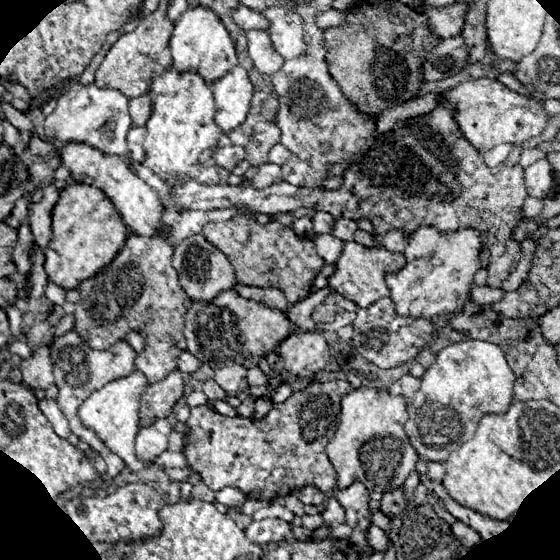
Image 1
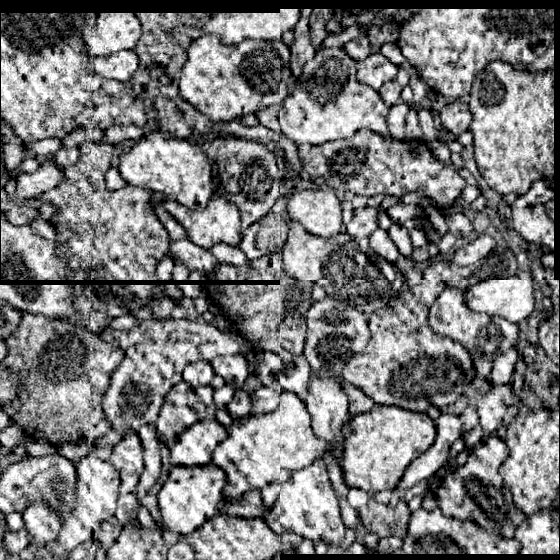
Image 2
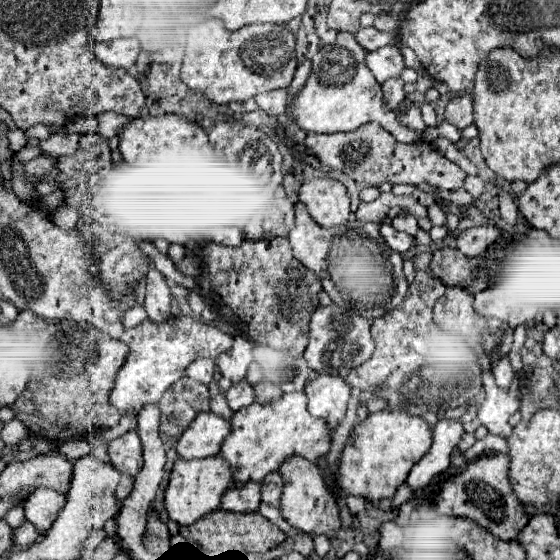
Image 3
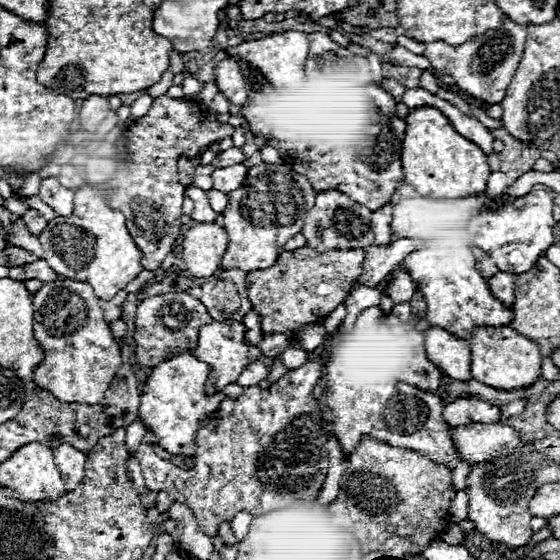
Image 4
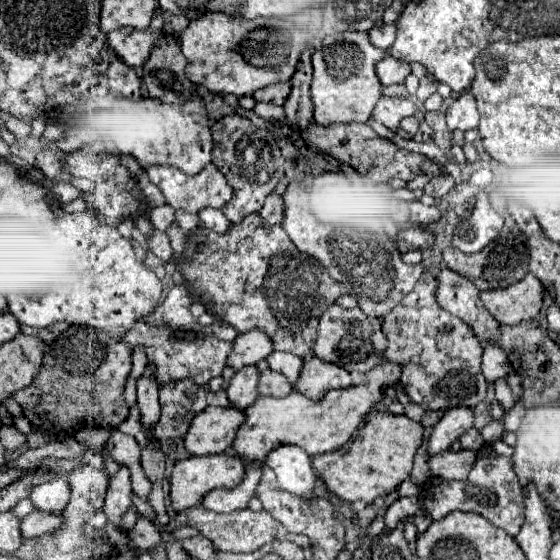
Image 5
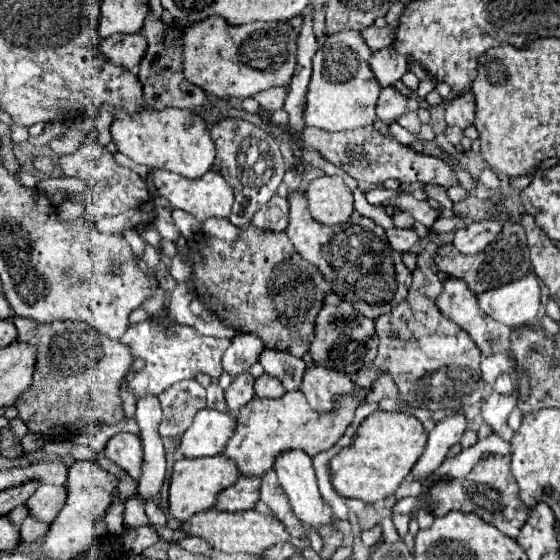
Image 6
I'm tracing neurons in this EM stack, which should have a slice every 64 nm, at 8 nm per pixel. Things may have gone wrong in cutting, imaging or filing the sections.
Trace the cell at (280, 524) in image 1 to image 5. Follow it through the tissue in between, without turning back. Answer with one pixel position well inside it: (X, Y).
(463, 116)

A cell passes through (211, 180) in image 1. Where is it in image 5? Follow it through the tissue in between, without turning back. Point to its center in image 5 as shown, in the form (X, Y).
(273, 383)

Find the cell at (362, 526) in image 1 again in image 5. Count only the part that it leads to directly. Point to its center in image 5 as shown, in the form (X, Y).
(391, 72)

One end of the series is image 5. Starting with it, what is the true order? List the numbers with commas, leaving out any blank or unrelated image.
5, 6, 3, 2, 4, 1

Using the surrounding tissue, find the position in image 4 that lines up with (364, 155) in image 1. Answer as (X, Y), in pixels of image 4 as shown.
(324, 424)

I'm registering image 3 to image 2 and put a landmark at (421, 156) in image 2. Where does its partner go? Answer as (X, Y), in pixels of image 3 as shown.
(427, 148)

